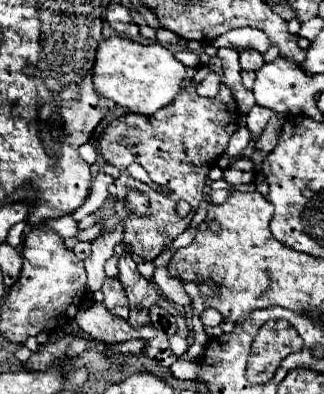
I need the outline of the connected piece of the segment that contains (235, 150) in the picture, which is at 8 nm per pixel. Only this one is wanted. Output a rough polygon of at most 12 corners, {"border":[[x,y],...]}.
{"border":[[243,125],[229,141],[227,155],[237,159],[243,155],[251,139],[251,131]]}

